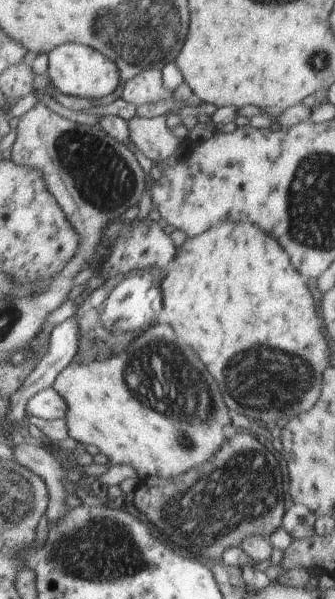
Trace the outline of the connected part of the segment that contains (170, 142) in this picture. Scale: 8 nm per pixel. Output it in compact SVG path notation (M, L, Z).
M136 115L129 120L132 146L140 151L153 163L173 161L174 151L178 147L178 139L164 115L143 118Z

